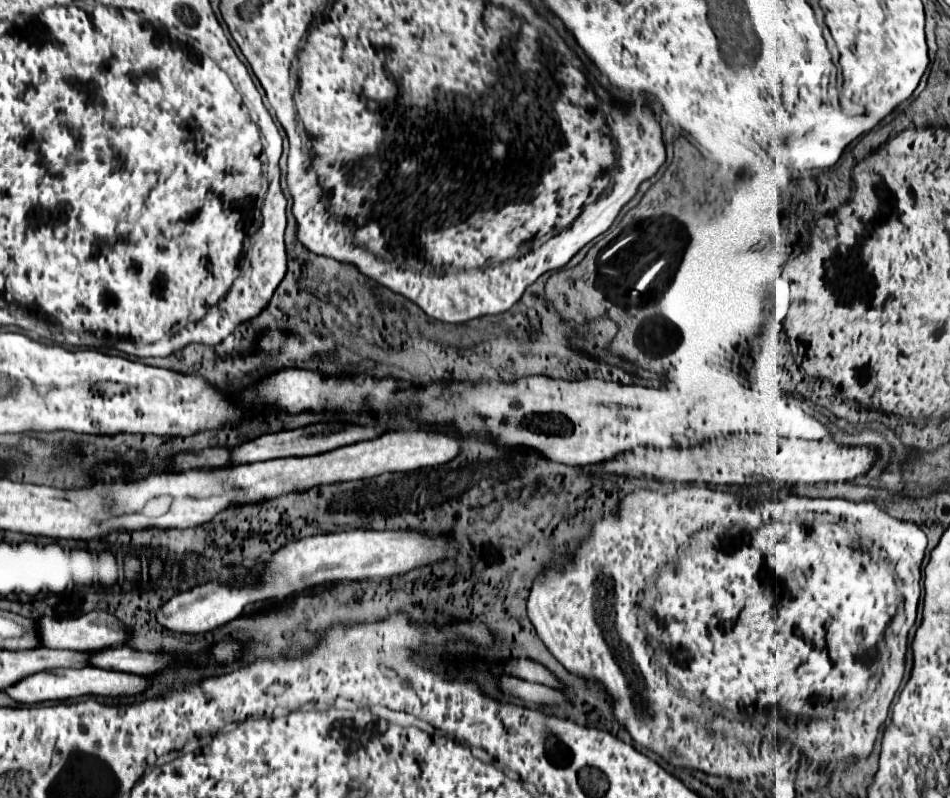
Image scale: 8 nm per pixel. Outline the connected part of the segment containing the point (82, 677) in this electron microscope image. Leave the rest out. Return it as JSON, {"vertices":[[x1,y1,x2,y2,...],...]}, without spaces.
{"vertices":[[59,667,59,669,47,669,35,675,27,675,25,679,17,681,15,685,5,687,1,693,5,693,13,701,25,701,27,705,41,703,41,701,63,701,79,695,105,695,105,697,121,697,121,695,135,695,145,691,149,681,141,675,131,673,119,673,119,671,105,671,97,667]]}

